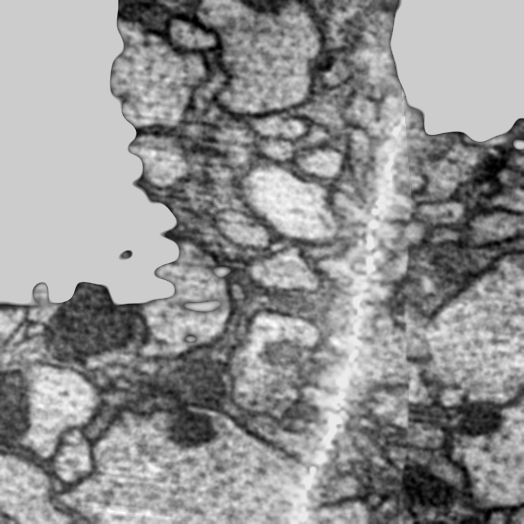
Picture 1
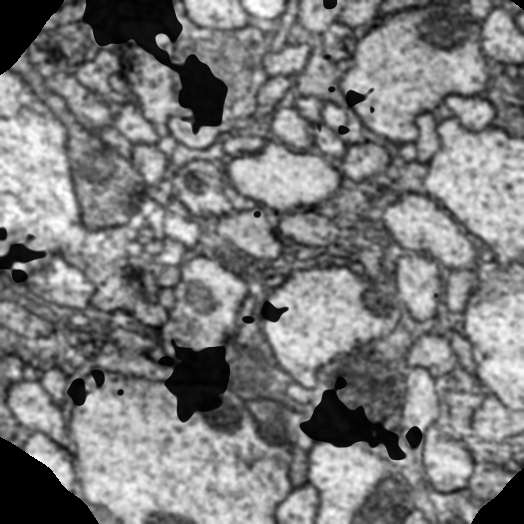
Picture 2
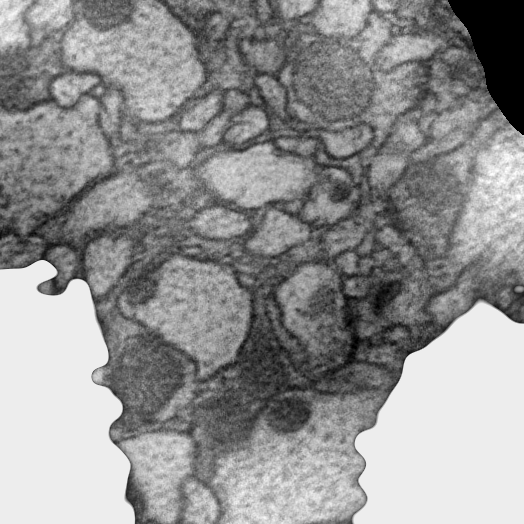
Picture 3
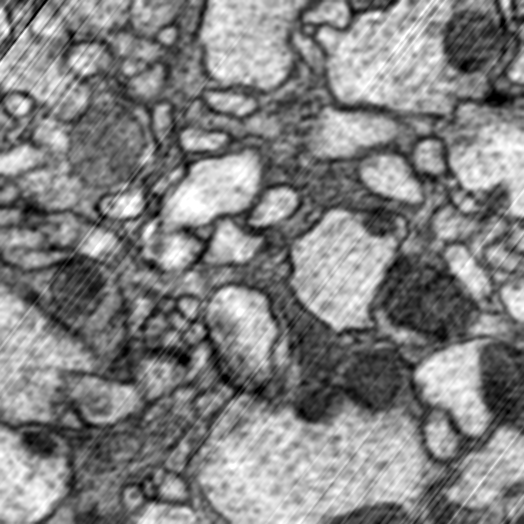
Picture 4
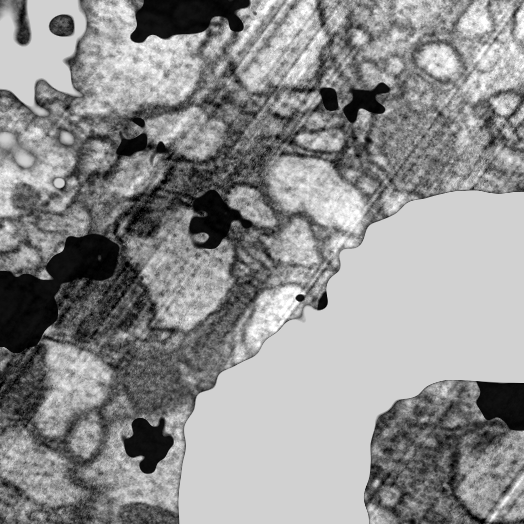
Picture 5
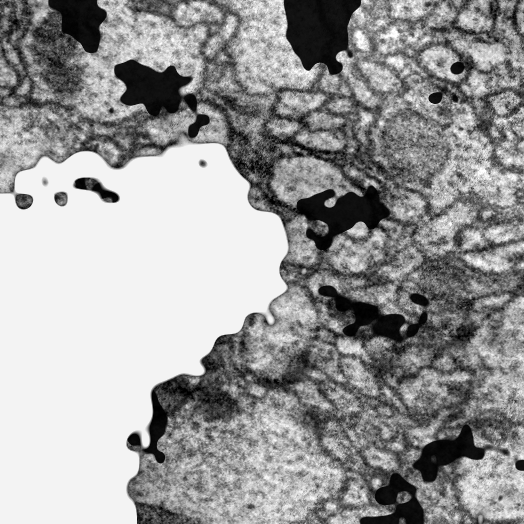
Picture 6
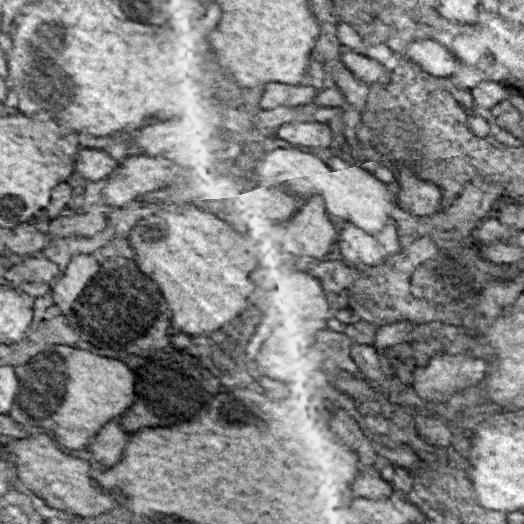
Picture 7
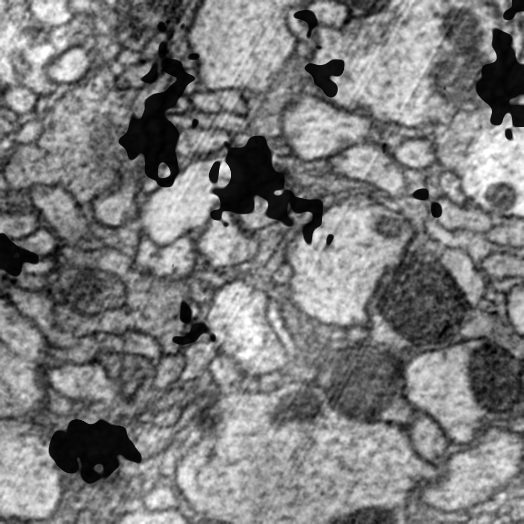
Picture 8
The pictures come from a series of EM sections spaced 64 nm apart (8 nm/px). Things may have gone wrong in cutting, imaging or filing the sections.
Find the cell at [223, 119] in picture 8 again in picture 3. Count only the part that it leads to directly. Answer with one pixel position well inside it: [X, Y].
[182, 148]

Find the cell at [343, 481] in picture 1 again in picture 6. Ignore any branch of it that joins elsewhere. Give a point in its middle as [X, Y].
[357, 493]

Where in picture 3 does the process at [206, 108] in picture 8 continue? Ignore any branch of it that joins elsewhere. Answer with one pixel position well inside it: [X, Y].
[197, 116]

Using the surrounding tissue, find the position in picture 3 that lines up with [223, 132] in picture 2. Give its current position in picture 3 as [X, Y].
[315, 137]

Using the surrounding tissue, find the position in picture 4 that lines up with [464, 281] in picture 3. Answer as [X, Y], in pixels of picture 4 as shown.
[100, 385]

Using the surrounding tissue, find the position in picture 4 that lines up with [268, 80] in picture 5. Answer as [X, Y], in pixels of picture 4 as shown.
[255, 80]

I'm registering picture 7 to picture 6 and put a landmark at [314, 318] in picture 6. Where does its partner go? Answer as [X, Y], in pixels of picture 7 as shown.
[325, 308]

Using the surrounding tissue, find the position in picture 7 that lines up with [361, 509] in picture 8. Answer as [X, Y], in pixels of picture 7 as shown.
[178, 515]

